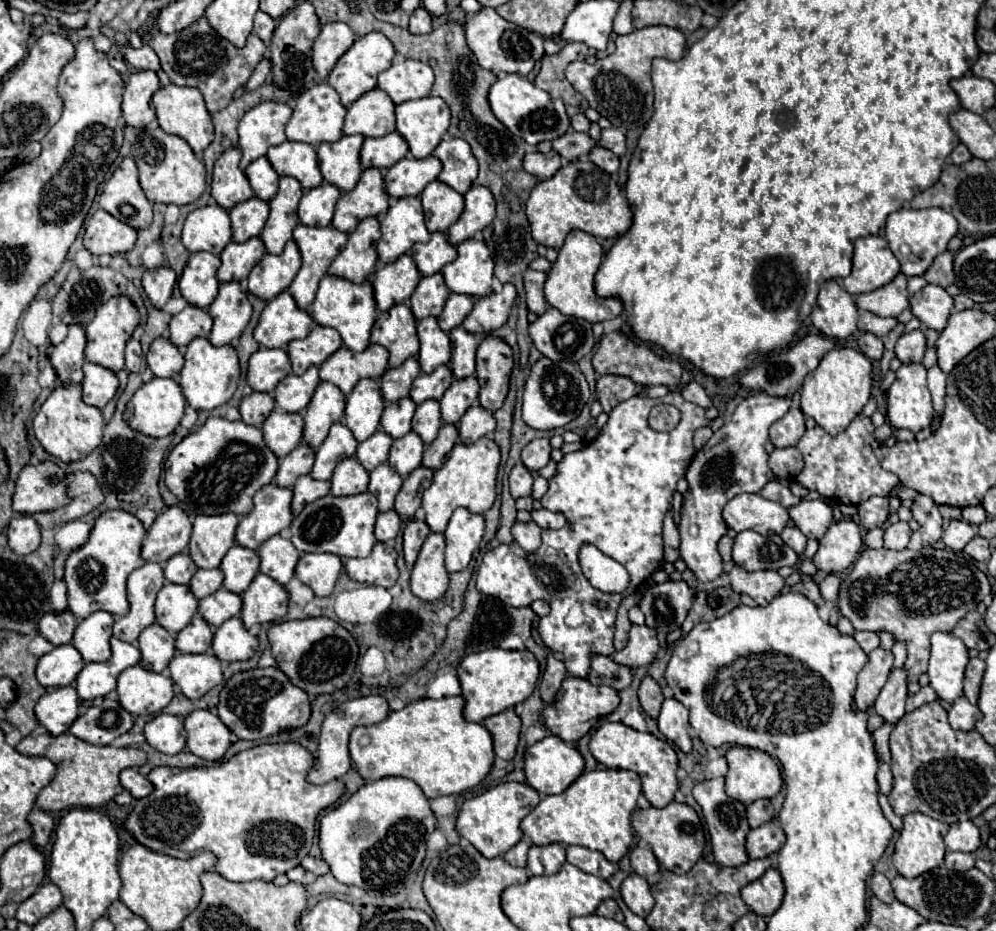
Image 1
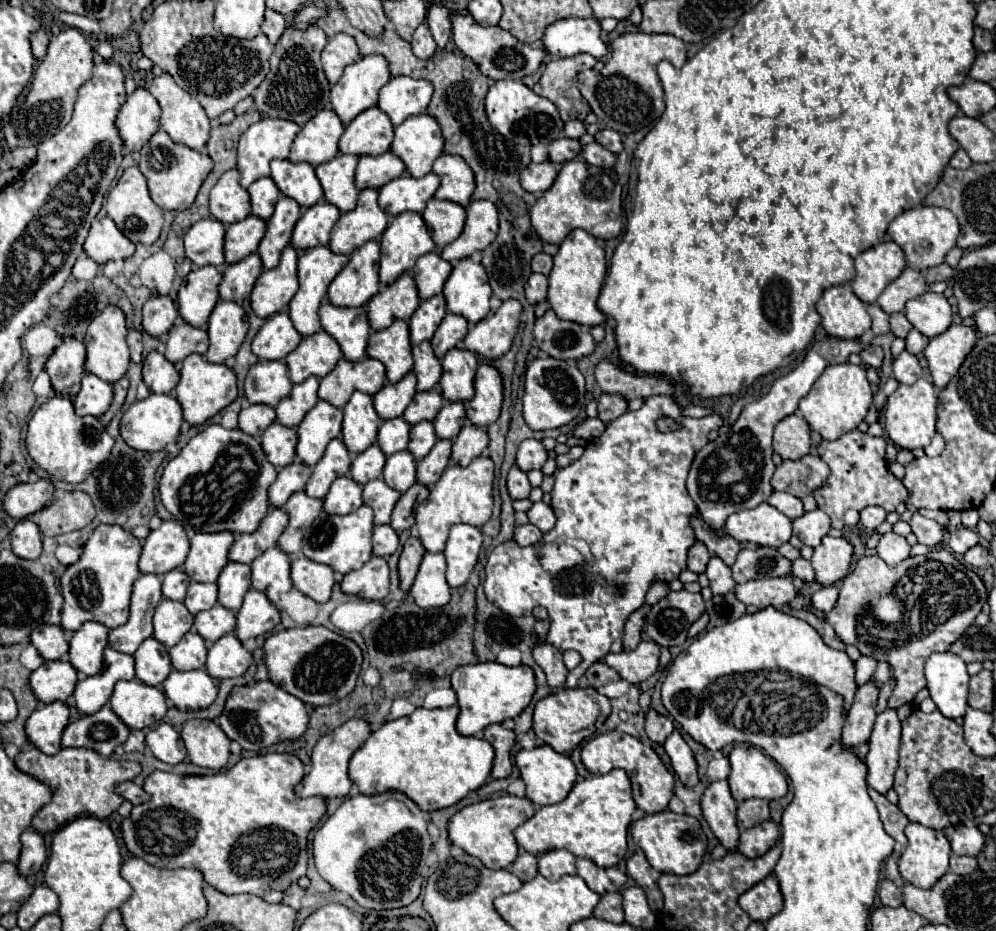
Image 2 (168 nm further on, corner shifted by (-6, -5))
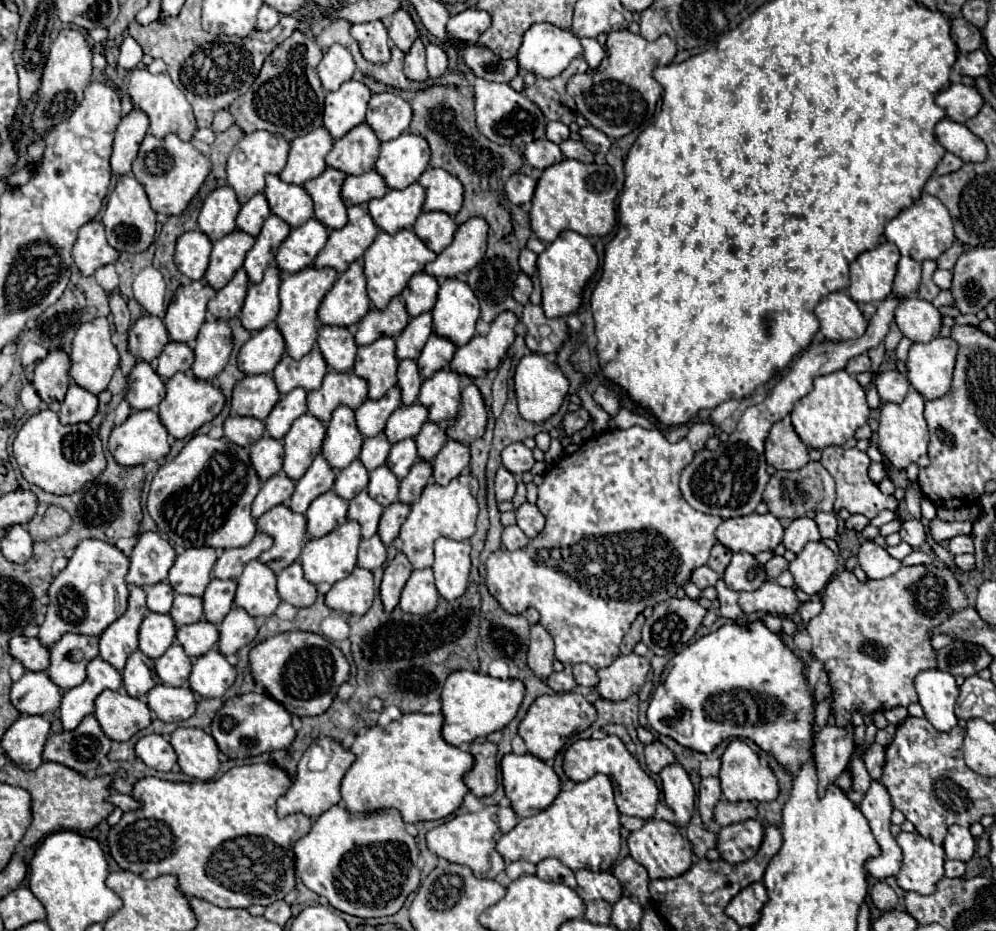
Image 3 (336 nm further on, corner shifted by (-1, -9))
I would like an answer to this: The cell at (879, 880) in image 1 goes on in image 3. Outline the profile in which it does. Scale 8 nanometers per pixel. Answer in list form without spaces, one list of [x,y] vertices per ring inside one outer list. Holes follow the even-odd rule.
[[[876,882],[870,890],[870,898],[872,898],[874,906],[882,912],[894,910],[896,904],[898,904],[898,896],[894,894],[894,890],[886,882]]]

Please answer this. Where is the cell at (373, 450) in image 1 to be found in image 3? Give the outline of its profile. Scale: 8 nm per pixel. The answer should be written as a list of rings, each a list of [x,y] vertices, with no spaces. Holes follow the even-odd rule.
[[[354,460],[350,466],[338,472],[332,490],[344,500],[352,500],[366,486],[368,486],[368,470],[360,464],[360,460]]]

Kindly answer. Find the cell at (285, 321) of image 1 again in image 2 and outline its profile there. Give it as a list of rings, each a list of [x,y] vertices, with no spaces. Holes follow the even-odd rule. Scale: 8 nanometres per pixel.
[[[277,312],[265,320],[253,338],[253,352],[261,360],[283,360],[293,348],[301,344],[303,336],[293,326],[289,314]]]

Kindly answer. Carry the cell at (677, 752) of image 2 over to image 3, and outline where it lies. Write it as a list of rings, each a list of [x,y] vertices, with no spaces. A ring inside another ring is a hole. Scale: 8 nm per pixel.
[[[670,764],[660,772],[666,806],[674,812],[674,826],[686,828],[694,812],[694,786],[680,764]]]

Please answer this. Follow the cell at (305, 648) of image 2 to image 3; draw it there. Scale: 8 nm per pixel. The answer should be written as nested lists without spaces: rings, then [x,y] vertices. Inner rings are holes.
[[[282,632],[250,650],[250,670],[256,692],[272,696],[290,714],[318,716],[326,712],[338,692],[348,680],[348,662],[344,654],[326,638],[312,632]]]

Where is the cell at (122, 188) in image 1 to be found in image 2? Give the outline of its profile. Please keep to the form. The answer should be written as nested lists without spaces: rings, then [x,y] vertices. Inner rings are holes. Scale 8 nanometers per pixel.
[[[137,166],[127,168],[123,172],[123,176],[119,178],[117,186],[109,192],[107,214],[113,218],[117,228],[133,242],[153,244],[159,238],[161,228],[163,228],[163,210],[157,204],[153,204],[147,184],[145,184],[145,176],[141,176],[141,170]]]

